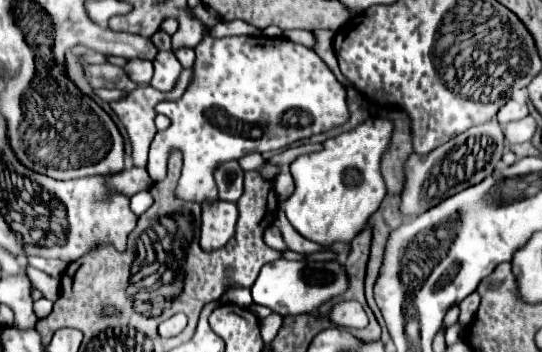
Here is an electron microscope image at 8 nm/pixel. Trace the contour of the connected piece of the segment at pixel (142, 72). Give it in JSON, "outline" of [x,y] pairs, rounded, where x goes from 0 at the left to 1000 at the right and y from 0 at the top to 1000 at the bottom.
{"outline":[[[247,168],[247,173],[240,173],[240,179],[236,179],[229,196],[236,202],[236,213],[240,213],[244,224],[280,224],[280,213],[284,213],[280,173]]]}

